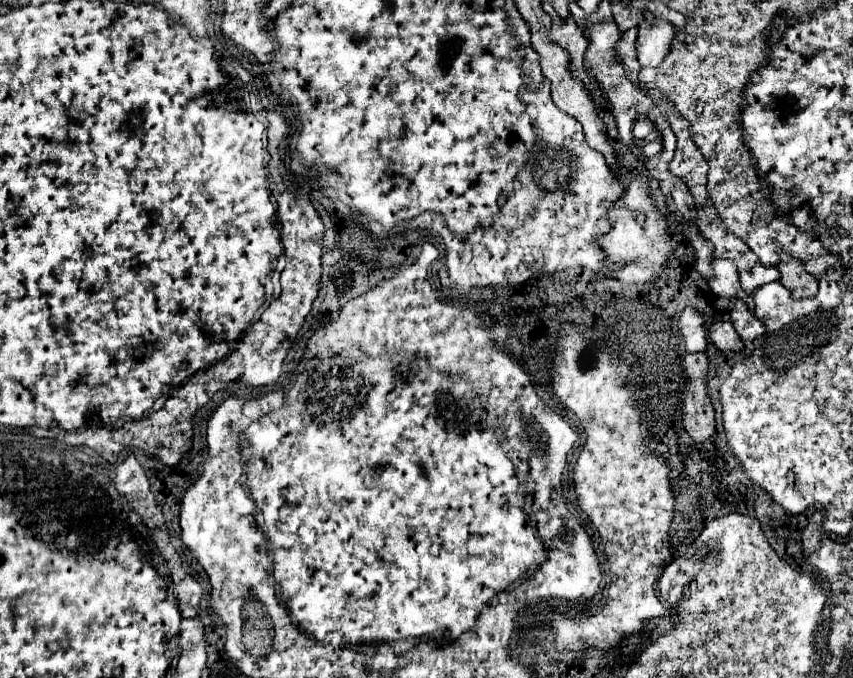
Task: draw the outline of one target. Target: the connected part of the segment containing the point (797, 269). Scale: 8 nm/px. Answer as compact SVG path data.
M782 255L780 263L778 263L778 271L782 273L780 283L786 285L794 299L802 299L802 297L814 297L818 291L818 281L808 275L804 271L804 263L800 263L798 259L794 259L792 255Z

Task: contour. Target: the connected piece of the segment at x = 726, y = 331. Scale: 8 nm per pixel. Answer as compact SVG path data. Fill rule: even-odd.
M718 318L710 327L710 339L720 351L742 351L744 343L740 341L730 321Z

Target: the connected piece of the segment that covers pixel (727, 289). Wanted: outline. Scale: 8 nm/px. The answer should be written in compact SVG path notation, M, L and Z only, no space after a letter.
M714 259L712 267L714 267L716 277L706 279L712 293L726 299L742 299L748 303L750 309L754 309L754 299L740 287L736 265L730 263L730 259Z

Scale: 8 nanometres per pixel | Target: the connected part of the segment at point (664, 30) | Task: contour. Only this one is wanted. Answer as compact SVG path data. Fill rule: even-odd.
M656 19L654 25L642 23L636 41L638 63L642 67L658 67L670 53L672 39L674 39L674 27L668 21Z

